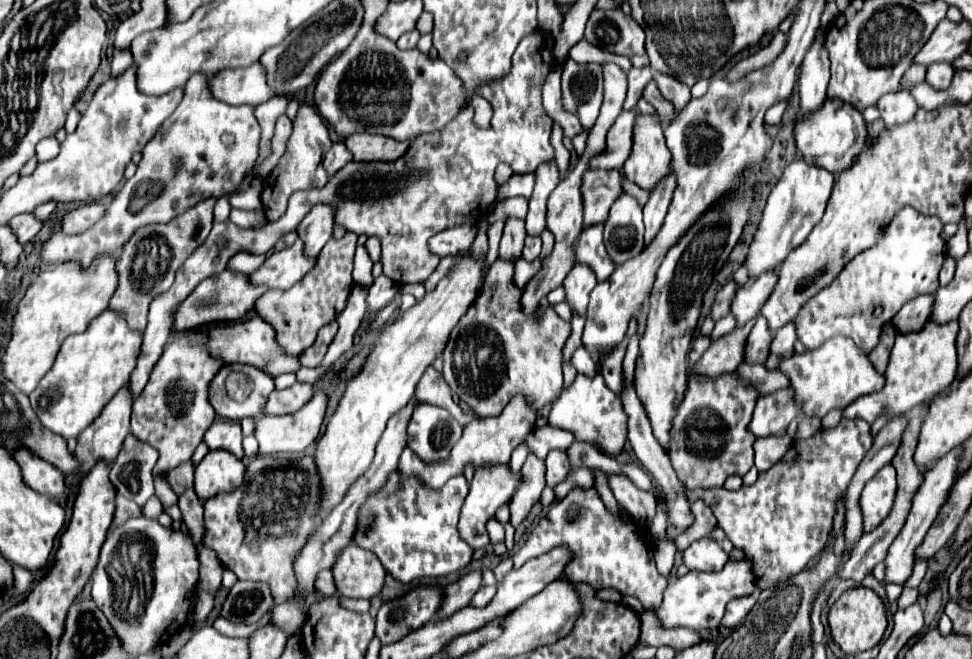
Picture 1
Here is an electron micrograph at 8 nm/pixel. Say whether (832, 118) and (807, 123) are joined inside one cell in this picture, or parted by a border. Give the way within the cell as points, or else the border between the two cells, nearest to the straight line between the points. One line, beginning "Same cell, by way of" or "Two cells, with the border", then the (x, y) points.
Same cell, by way of (819, 119)

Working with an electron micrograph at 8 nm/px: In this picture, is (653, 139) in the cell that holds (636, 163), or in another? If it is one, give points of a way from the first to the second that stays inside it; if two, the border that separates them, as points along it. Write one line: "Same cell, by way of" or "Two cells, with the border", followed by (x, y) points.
Same cell, by way of (642, 151)

